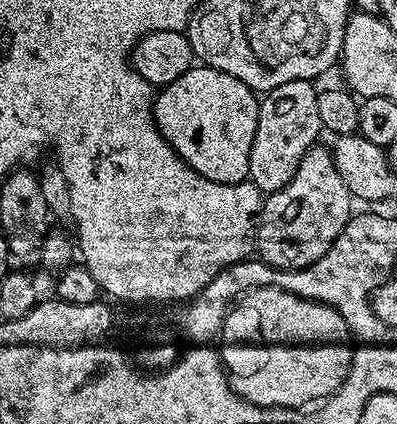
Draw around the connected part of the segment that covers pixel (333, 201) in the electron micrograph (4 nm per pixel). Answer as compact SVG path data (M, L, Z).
M321 146L307 150L303 162L299 162L299 170L295 170L295 178L283 190L264 197L255 233L260 259L283 270L299 270L319 262L354 215L353 204L354 197L343 186L343 178L339 178L332 151Z

